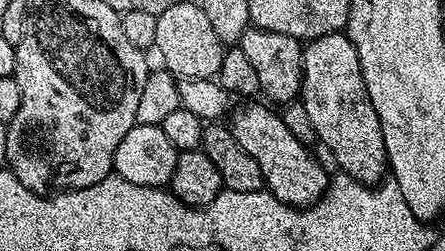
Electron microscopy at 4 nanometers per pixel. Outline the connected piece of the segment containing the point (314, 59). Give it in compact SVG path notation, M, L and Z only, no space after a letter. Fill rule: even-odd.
M325 35L303 46L300 101L312 121L317 142L322 142L334 154L335 161L342 166L339 168L361 183L381 184L388 164L380 117L376 117L376 109L372 109L360 69L360 57L349 35Z

